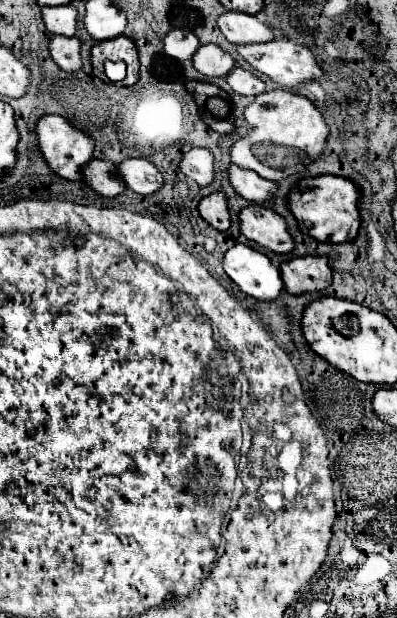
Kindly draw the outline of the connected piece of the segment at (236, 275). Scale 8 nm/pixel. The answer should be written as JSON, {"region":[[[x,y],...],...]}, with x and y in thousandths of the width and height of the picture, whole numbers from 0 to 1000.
{"region":[[[594,395],[564,411],[564,440],[599,460],[599,466],[650,485],[695,485],[710,472],[705,437],[660,408]]]}

